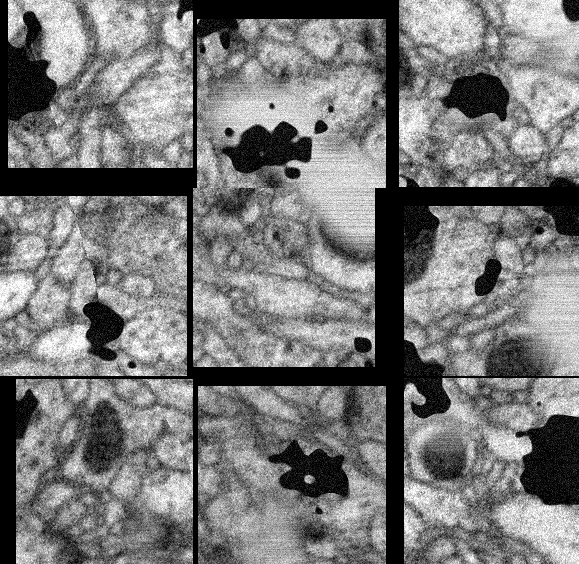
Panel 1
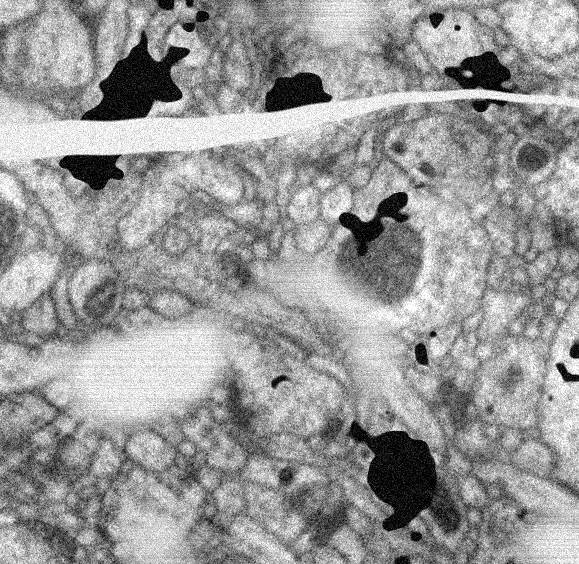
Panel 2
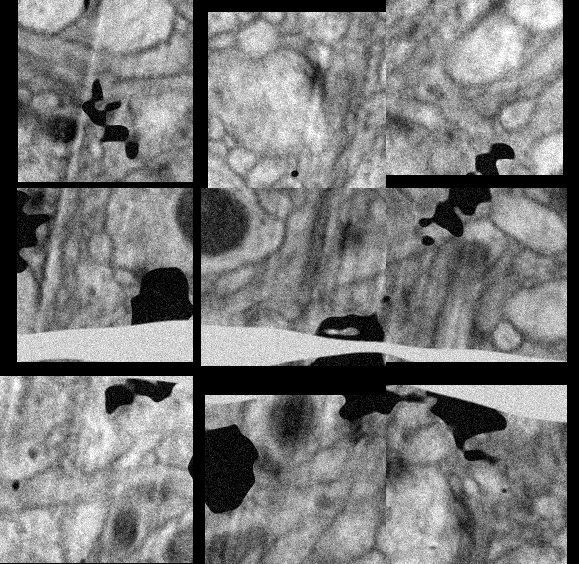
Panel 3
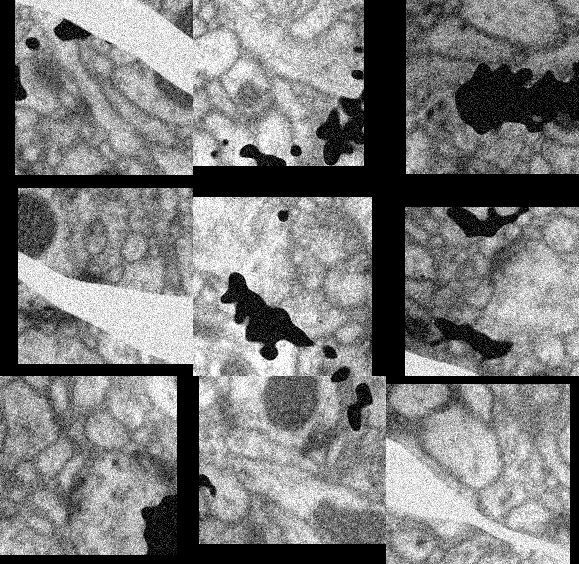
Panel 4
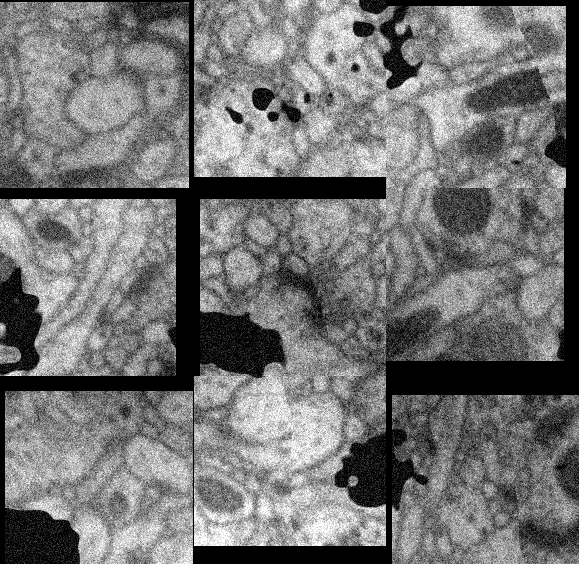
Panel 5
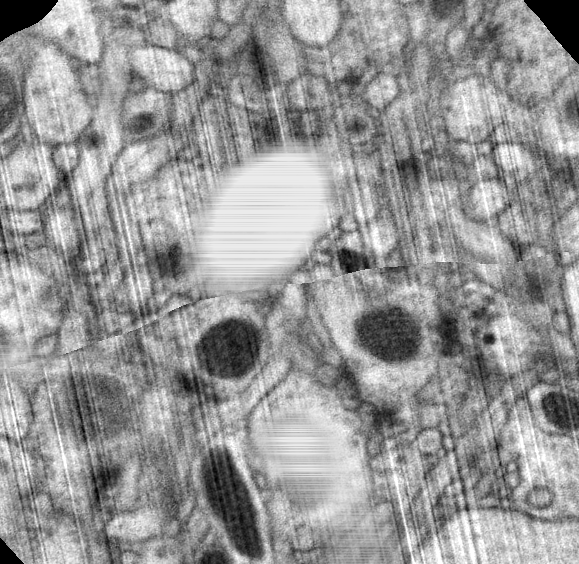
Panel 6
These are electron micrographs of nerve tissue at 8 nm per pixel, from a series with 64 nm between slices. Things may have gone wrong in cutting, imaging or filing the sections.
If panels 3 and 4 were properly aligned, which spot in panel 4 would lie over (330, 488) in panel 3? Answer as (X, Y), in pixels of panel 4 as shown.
(252, 464)

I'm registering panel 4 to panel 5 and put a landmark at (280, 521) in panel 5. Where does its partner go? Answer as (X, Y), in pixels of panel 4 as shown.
(515, 143)

